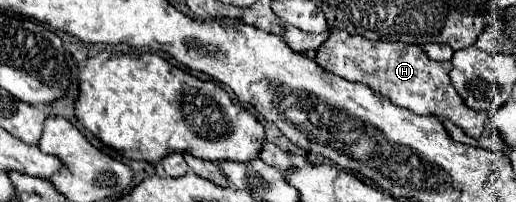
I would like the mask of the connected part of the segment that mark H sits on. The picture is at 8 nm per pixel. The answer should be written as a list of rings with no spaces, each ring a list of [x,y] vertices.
[[[332,29],[328,41],[318,49],[316,63],[346,81],[368,85],[370,89],[392,99],[398,107],[406,107],[418,115],[436,115],[450,119],[470,137],[478,139],[484,131],[486,113],[470,109],[450,83],[448,69],[452,69],[452,63],[430,61],[430,57],[418,45],[368,41],[362,35],[350,35],[348,31]]]

